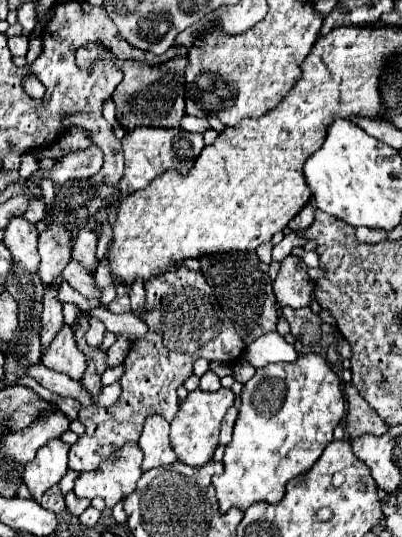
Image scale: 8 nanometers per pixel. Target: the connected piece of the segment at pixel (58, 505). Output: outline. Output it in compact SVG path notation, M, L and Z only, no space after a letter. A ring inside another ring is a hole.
M55 485L55 489L49 489L45 495L43 495L43 509L49 509L57 515L63 515L65 513L65 501L63 501L63 495L59 491L59 487Z

